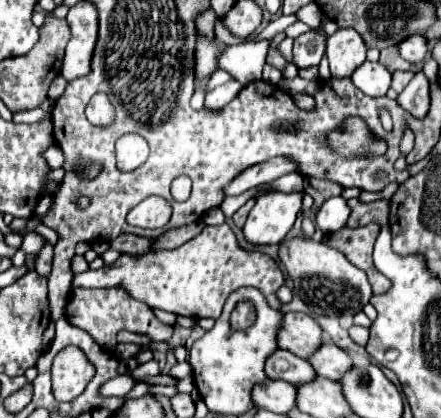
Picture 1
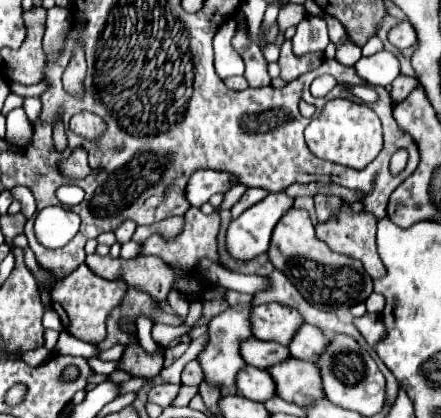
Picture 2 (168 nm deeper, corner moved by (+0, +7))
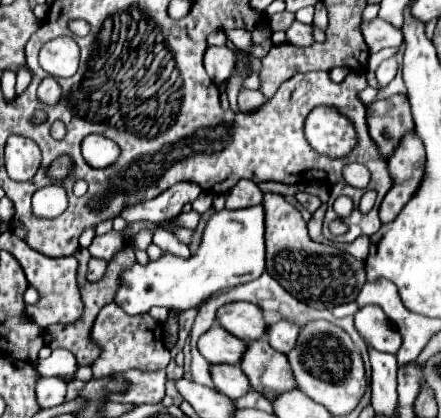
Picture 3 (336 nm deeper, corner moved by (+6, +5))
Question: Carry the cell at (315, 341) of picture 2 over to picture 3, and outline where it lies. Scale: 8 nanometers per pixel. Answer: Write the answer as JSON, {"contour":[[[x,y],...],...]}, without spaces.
{"contour":[[[279,320],[277,324],[271,324],[265,334],[267,334],[269,344],[271,344],[275,350],[287,354],[287,352],[295,346],[299,328],[293,326],[293,324],[289,324],[289,322],[285,322],[285,320]]]}

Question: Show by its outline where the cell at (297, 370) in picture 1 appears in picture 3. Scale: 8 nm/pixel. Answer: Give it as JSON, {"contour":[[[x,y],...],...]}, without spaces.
{"contour":[[[211,326],[197,342],[197,350],[211,364],[239,364],[245,346],[243,340],[235,338],[221,326]]]}

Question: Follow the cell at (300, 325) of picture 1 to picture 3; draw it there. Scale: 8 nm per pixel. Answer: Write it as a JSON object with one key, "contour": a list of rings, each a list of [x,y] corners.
{"contour":[[[229,302],[221,306],[217,310],[217,322],[221,328],[245,342],[261,338],[267,330],[261,308],[251,302]]]}

